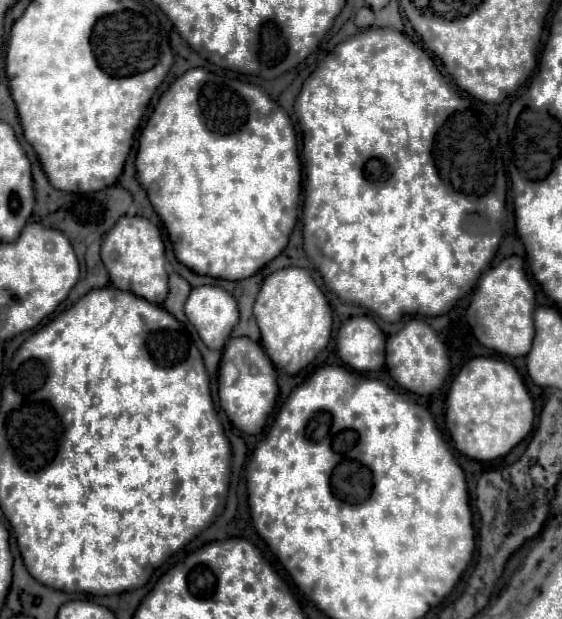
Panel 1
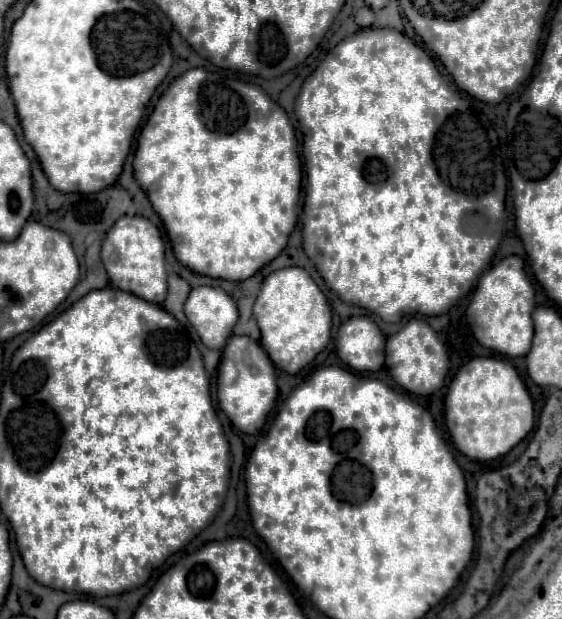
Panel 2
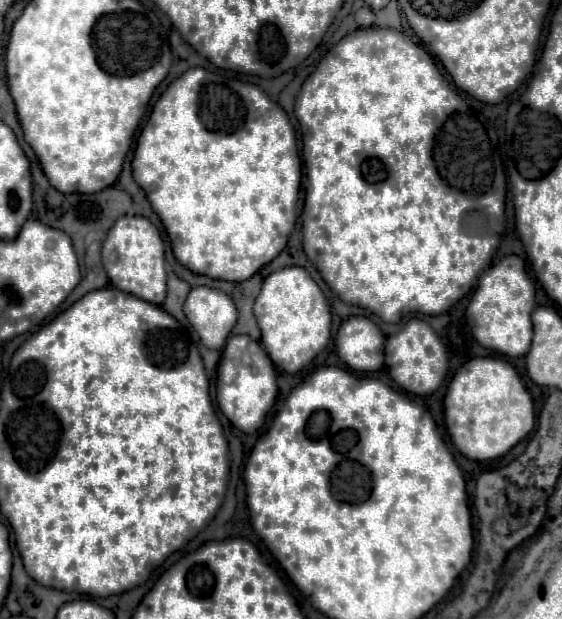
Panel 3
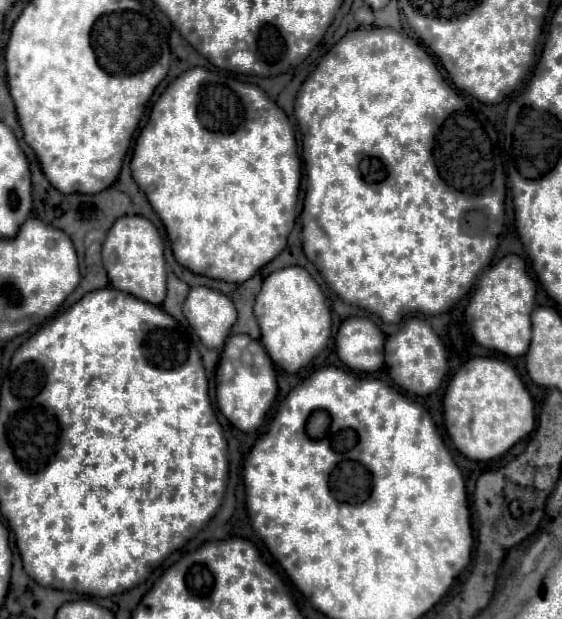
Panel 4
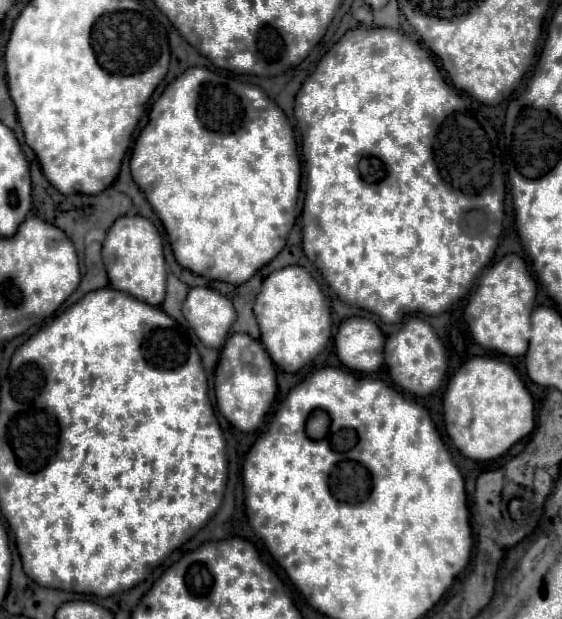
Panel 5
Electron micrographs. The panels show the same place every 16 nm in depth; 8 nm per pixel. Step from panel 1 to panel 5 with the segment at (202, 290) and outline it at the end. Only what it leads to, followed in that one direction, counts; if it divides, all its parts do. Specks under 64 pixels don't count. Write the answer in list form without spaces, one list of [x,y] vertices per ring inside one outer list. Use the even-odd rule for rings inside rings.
[[[190,288],[182,312],[200,342],[216,350],[222,348],[230,324],[236,318],[232,302],[210,288]]]

